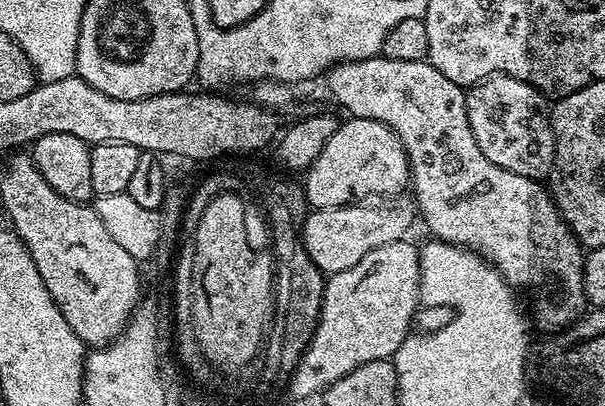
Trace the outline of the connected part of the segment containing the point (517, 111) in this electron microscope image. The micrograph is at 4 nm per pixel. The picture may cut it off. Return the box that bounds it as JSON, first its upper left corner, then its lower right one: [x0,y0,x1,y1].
[466,76,554,182]

